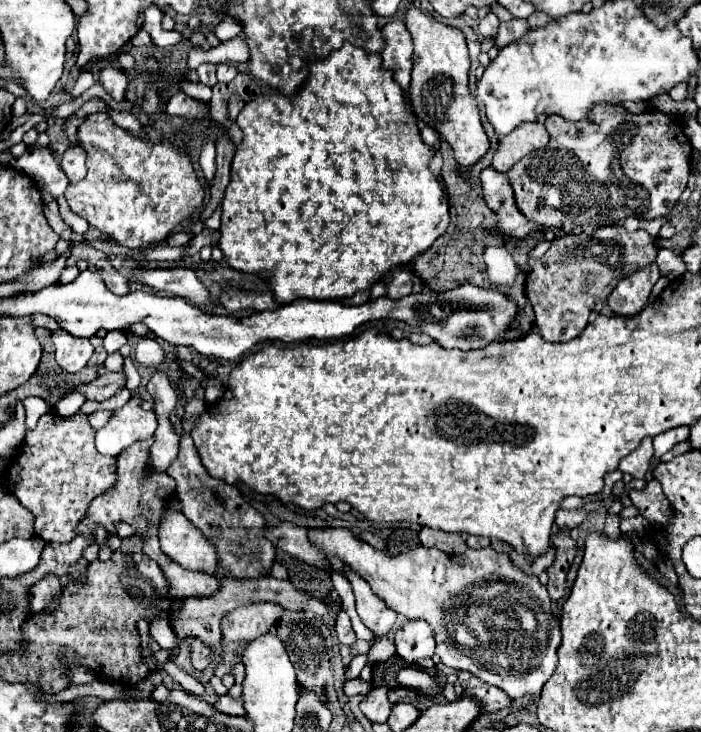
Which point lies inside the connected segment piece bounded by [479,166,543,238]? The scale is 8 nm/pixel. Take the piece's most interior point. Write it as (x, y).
(499, 196)

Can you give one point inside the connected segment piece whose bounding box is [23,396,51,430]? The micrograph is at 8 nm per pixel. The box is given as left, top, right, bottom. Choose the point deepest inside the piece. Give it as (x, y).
(36, 407)

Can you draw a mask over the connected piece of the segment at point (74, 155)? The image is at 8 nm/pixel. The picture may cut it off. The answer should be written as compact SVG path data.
M69 146L63 156L61 156L61 170L67 174L71 184L77 184L85 178L87 168L85 168L85 160L87 160L87 152L81 146Z

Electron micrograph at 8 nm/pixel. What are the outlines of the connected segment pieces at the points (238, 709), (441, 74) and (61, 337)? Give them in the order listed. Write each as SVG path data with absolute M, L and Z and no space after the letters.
M219 696L219 700L215 702L215 710L219 710L221 714L227 714L227 716L243 716L241 700L231 698L231 696Z
M407 4L405 24L415 44L411 88L409 88L411 104L419 120L435 128L439 136L451 144L455 160L461 166L471 166L489 150L489 140L479 122L479 110L467 86L469 54L467 54L465 36L461 30L437 22L431 14L419 10L415 4Z
M55 330L53 332L53 344L55 344L55 354L57 354L57 364L65 372L79 372L85 368L93 354L93 346L87 338L77 338L71 336L65 330Z

